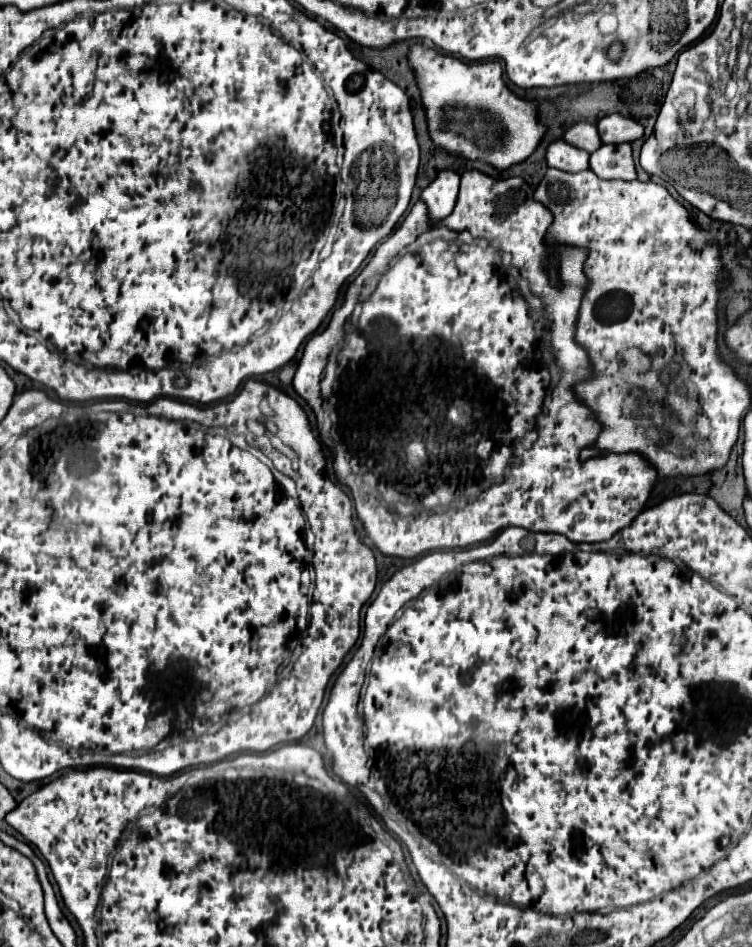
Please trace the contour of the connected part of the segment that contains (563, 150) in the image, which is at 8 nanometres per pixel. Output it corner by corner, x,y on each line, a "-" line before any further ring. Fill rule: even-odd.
564,140
552,142
548,146
548,152
546,152
548,166
556,168
556,170
562,170
562,172
582,172
582,170
588,170
590,168
588,158
590,158
590,154
586,150
570,146

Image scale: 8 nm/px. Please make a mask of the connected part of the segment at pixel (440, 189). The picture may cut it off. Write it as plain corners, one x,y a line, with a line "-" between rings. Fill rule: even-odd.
442,170
436,180
422,190
420,200
426,204
428,208
428,222
434,226
438,222
442,222
456,204
456,196
458,196
458,184
460,184
460,176
452,170

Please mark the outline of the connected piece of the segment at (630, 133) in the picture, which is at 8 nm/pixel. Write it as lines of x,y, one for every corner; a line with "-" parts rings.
610,114
598,122
598,132
604,144
622,144
642,138
644,128
632,118
624,118
622,114

